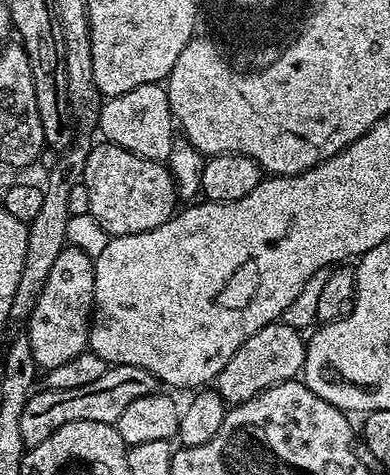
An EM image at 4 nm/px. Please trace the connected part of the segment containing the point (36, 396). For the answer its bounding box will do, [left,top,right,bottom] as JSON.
[19,365,158,448]

